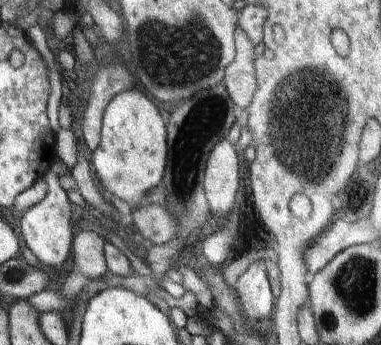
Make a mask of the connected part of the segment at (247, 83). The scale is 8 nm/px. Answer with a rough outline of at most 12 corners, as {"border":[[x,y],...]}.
{"border":[[237,25],[225,84],[237,109],[252,104],[255,45]]}

